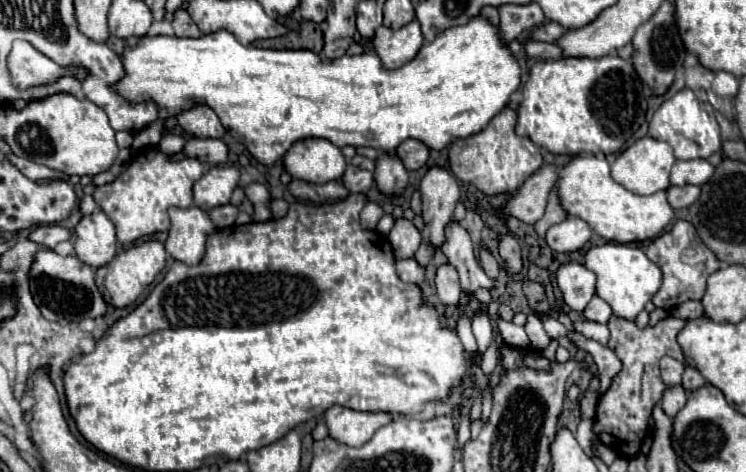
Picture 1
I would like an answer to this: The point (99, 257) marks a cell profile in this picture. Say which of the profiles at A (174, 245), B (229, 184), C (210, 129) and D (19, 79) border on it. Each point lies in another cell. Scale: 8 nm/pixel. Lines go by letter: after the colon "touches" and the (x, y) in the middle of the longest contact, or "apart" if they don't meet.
A: apart
B: apart
C: apart
D: apart

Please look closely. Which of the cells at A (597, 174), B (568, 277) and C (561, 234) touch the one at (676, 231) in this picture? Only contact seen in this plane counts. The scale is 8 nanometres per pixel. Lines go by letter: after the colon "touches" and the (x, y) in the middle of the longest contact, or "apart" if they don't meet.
A: touches (661, 232)
B: apart
C: apart

